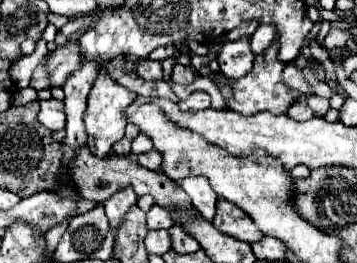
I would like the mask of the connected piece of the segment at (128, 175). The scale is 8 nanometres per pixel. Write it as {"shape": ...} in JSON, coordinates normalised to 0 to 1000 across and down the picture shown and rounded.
{"shape":[[[227,559],[216,574],[216,597],[210,612],[199,620],[199,673],[204,673],[204,696],[216,703],[216,726],[232,757],[261,757],[261,764],[300,764],[322,726],[333,719],[350,719],[356,703],[367,703],[378,719],[378,734],[395,749],[395,741],[429,741],[440,757],[440,779],[451,787],[473,787],[473,779],[490,779],[490,787],[518,787],[529,795],[535,787],[535,764],[524,749],[524,734],[507,719],[507,703],[496,688],[479,688],[468,665],[457,658],[434,658],[434,650],[417,650],[417,643],[401,643],[378,605],[356,605],[356,597],[294,597],[294,605],[277,605],[266,597],[244,559]]]}

